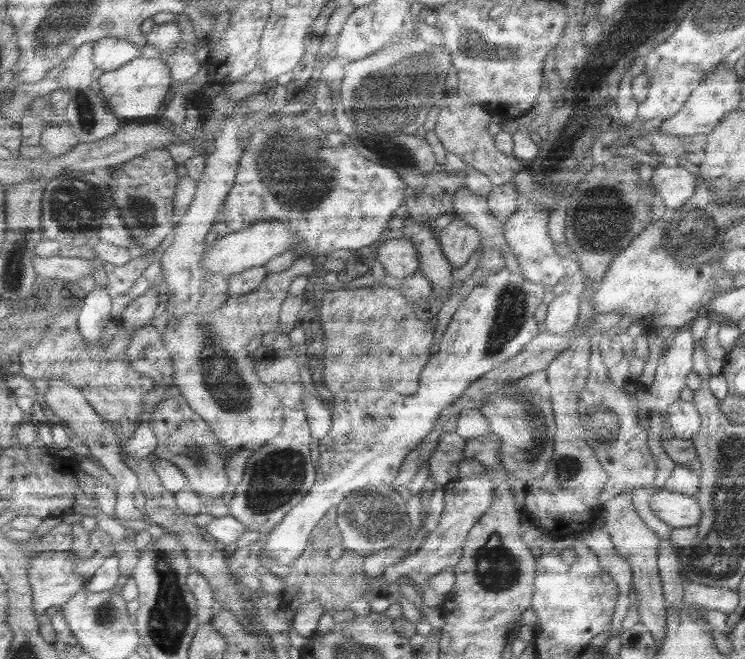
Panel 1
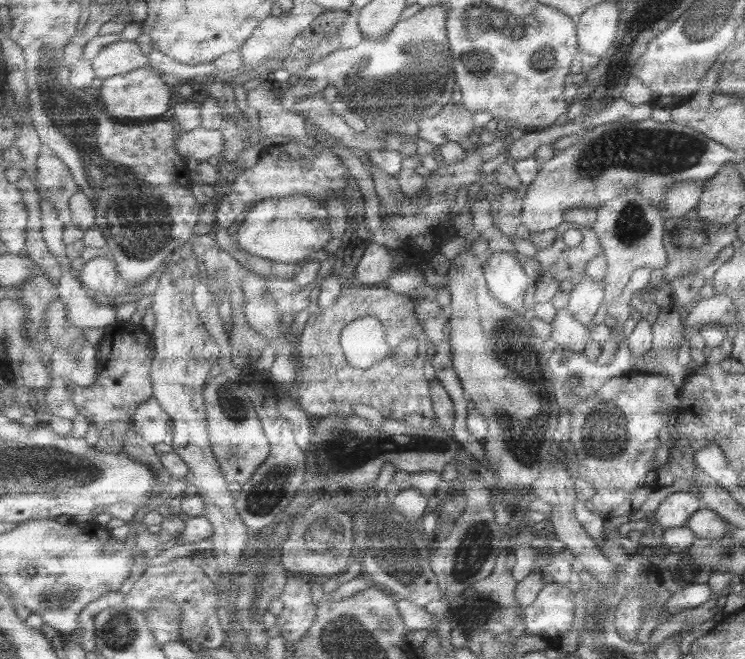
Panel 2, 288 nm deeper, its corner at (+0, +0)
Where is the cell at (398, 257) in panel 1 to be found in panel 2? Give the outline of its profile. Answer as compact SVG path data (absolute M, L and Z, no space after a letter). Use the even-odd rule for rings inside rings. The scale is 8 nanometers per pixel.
M373 242L365 250L365 256L359 262L351 284L353 286L375 286L379 282L389 280L397 272L399 270L393 270L393 258L391 258L389 250L383 244Z

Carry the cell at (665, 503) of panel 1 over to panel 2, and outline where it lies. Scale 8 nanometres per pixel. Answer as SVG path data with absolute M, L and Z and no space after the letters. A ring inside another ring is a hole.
M703 506L693 516L689 516L685 528L697 540L709 540L709 542L719 542L727 534L727 524L721 520L721 516L717 516L713 510L705 510Z

